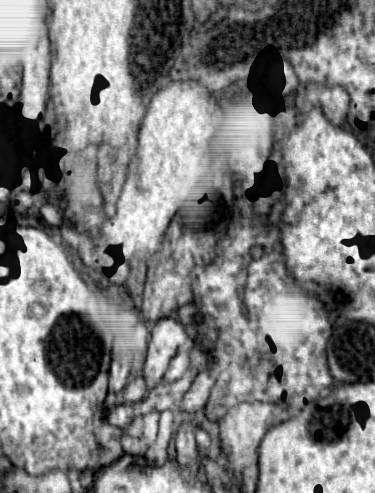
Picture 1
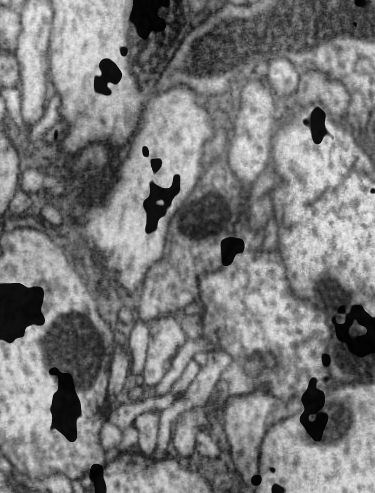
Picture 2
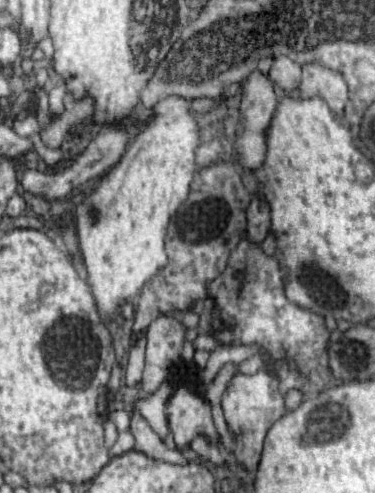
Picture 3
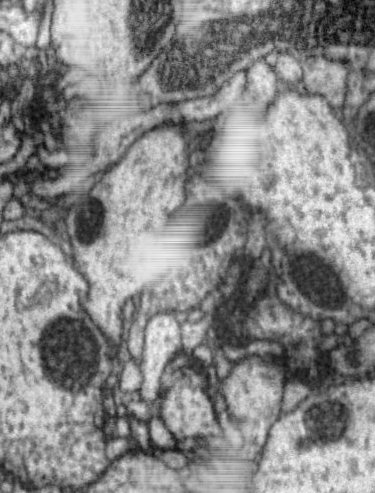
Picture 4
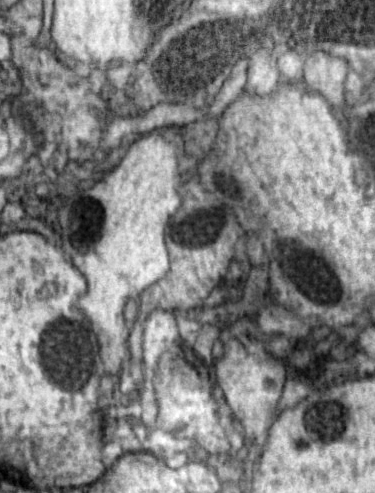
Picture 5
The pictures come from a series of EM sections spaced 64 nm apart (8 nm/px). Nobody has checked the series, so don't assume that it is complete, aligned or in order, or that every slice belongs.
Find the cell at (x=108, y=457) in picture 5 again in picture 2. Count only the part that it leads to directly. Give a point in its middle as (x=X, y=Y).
(x=130, y=437)

